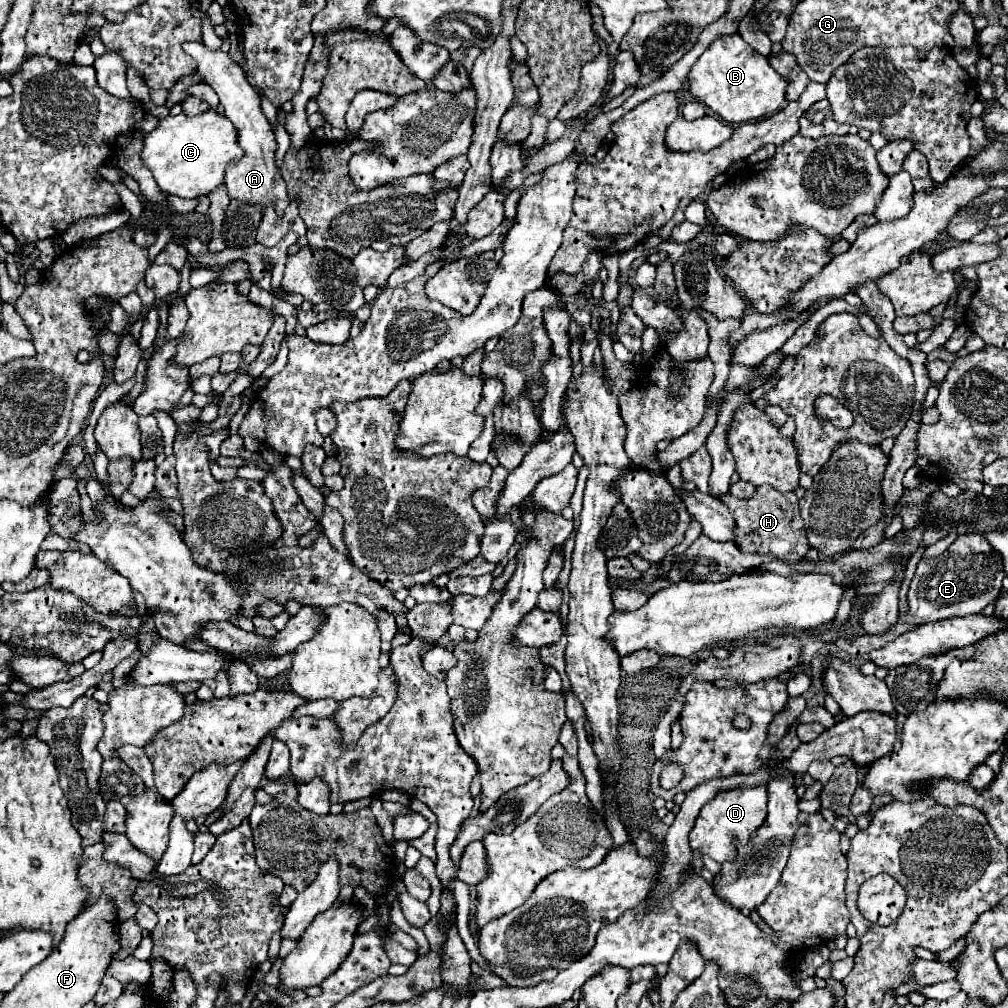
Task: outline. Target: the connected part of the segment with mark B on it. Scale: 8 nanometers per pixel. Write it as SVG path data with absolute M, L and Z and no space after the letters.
M738 33L722 35L708 45L686 77L686 91L696 101L702 101L714 115L732 125L774 115L786 103L784 77L770 67L768 57L752 51Z

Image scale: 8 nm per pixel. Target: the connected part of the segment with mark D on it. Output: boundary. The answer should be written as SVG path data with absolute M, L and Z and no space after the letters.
M766 787L756 789L734 789L718 793L708 805L702 807L700 815L696 817L696 823L690 831L690 849L696 855L708 855L718 863L732 861L736 855L736 843L740 845L748 843L750 835L764 823L766 817Z

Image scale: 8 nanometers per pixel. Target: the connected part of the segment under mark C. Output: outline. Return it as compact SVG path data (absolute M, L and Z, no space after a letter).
M214 109L196 117L186 117L180 113L176 117L168 115L160 119L158 127L144 135L140 151L142 165L152 171L158 187L166 195L176 195L182 199L208 195L224 181L226 165L242 155L244 151L236 141L236 129L232 129L232 123Z

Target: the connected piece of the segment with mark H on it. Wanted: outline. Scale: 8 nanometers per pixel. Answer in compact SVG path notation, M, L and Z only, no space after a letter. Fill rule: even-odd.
M762 485L756 489L754 497L748 501L728 497L728 501L724 503L734 513L736 545L740 545L744 553L766 553L766 555L774 553L776 557L782 557L786 561L800 561L808 553L810 545L806 541L804 523L800 517L800 505L794 493L780 493L772 489L770 485ZM772 543L782 543L782 551L780 549L774 551Z

